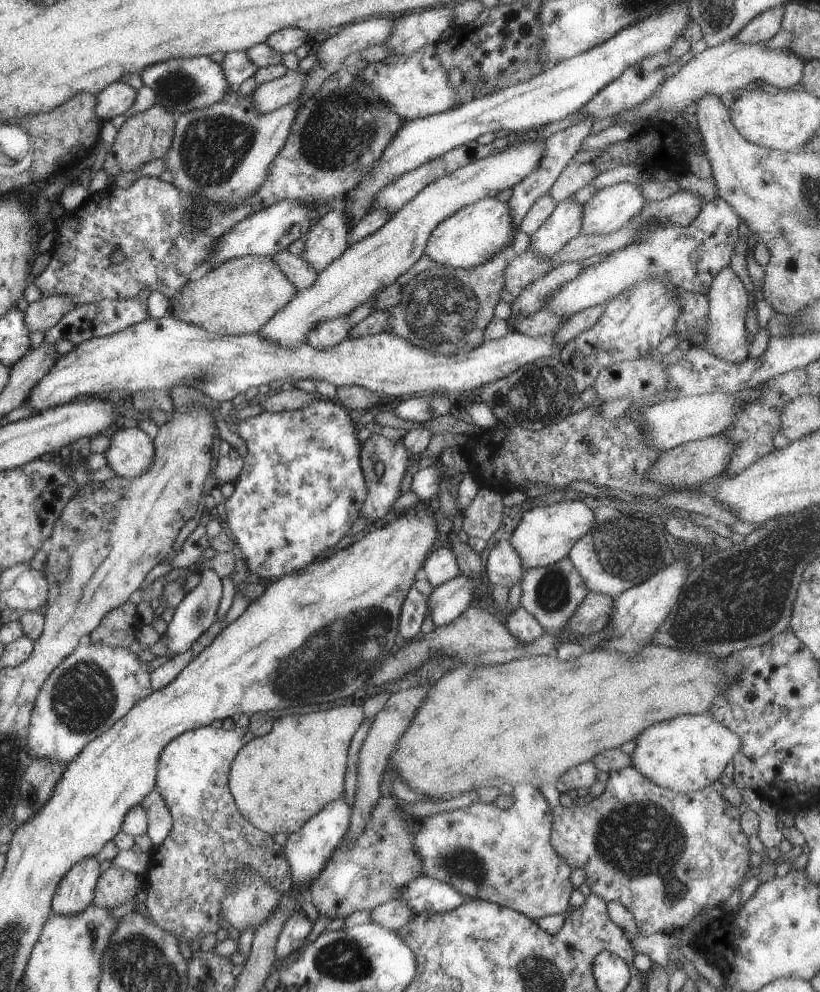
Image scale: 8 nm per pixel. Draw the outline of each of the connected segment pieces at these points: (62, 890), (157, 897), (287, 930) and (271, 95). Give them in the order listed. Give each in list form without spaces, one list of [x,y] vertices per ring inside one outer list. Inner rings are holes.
[[[94,856],[81,858],[57,883],[51,899],[51,914],[79,914],[93,902],[93,890],[99,876],[99,864]]]
[[[203,725],[175,736],[160,752],[155,786],[159,788],[161,798],[169,809],[172,826],[169,834],[163,838],[163,842],[153,846],[148,852],[149,861],[141,875],[141,889],[146,894],[142,902],[152,922],[177,938],[176,942],[179,944],[181,942],[189,944],[199,936],[203,938],[207,934],[216,932],[219,927],[218,902],[229,892],[229,882],[233,880],[237,868],[250,866],[269,888],[277,892],[286,892],[291,886],[291,876],[283,856],[283,846],[273,844],[271,835],[257,832],[255,827],[239,814],[227,786],[228,772],[234,756],[253,737],[246,726],[223,730],[223,727],[213,728],[210,725]]]
[[[293,911],[279,931],[275,944],[275,958],[282,961],[287,955],[301,947],[311,930],[311,922],[306,913]]]
[[[297,67],[287,68],[287,72],[279,78],[264,82],[255,88],[251,94],[251,104],[257,114],[269,114],[287,102],[293,102],[307,82],[307,72],[297,70]]]

